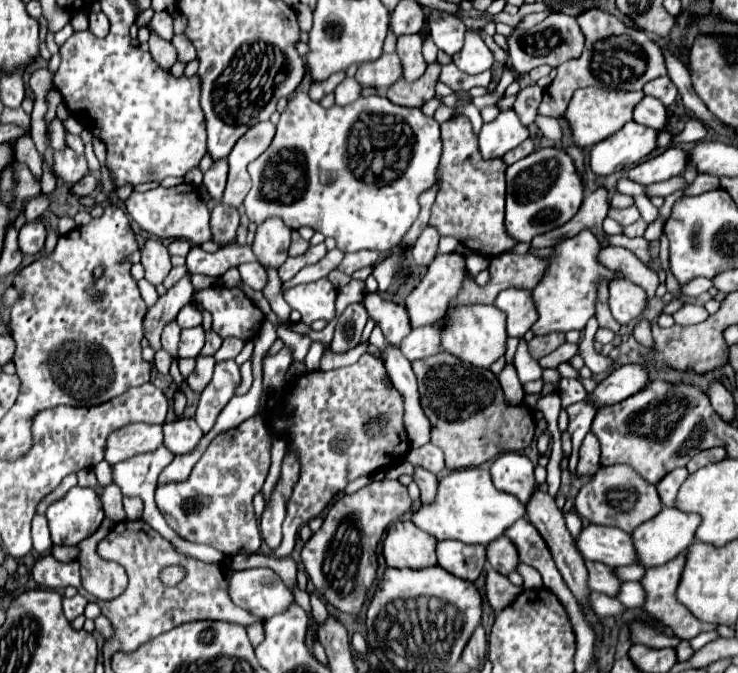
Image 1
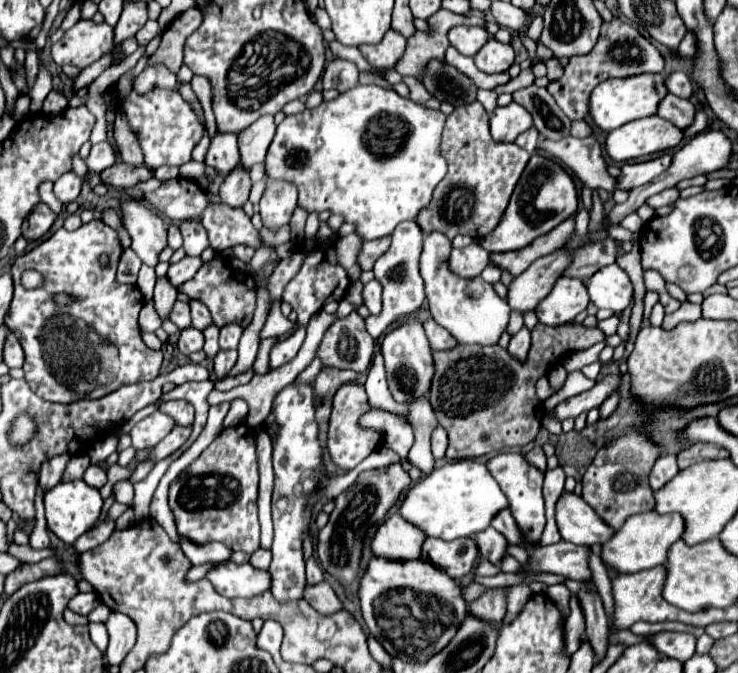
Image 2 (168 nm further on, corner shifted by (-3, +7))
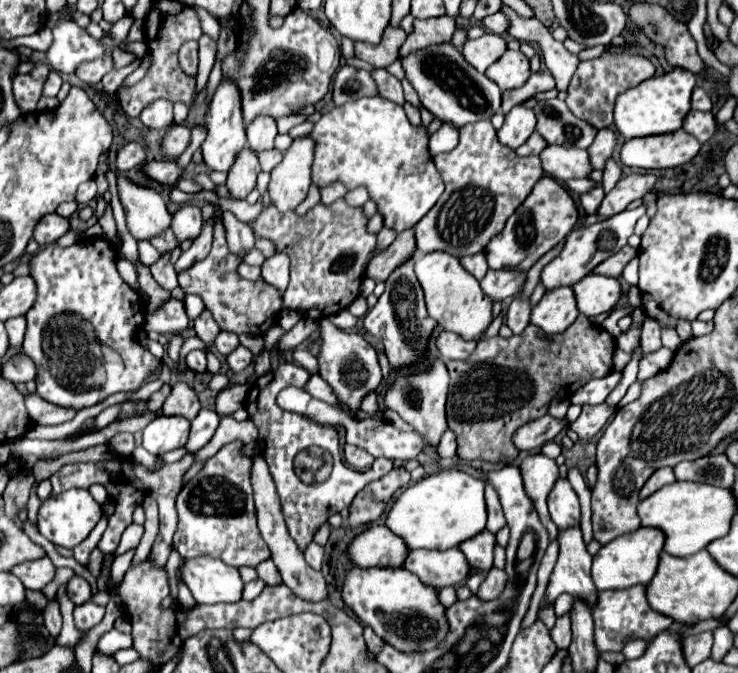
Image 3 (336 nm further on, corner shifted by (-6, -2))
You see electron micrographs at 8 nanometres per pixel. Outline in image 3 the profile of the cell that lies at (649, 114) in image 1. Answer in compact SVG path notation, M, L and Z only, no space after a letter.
M690 111L684 121L684 131L694 135L700 143L706 143L710 137L714 137L718 123L714 113L704 113L704 111Z

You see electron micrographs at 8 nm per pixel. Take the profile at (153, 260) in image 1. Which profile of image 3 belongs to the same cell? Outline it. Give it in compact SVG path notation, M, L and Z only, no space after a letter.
M118 177L118 197L126 211L130 233L140 239L150 239L170 227L172 215L160 191L132 183L128 177Z

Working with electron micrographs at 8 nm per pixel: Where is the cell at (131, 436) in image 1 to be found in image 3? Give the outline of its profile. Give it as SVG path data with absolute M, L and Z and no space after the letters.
M156 417L146 429L142 437L142 445L152 455L162 455L166 451L184 447L190 435L190 421L184 417Z

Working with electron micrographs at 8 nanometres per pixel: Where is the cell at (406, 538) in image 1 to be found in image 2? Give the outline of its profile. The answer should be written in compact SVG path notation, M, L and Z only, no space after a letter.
M391 514L373 538L373 554L389 560L419 560L425 532L407 522L401 514Z

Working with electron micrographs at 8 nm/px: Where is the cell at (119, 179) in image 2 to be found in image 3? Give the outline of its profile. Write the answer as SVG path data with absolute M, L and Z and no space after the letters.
M172 159L172 161L150 161L150 163L146 163L142 169L144 169L144 173L146 173L150 179L154 179L154 181L158 181L158 183L168 183L168 185L176 183L176 181L186 173L186 171L178 165L176 159Z

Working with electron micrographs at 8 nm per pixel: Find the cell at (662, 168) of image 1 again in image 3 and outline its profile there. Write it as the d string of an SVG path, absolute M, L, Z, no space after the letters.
M626 175L626 177L622 177L616 183L616 187L610 193L606 193L596 215L600 215L602 219L608 219L608 217L624 211L634 199L642 199L650 189L654 189L656 181L658 179L654 175Z

